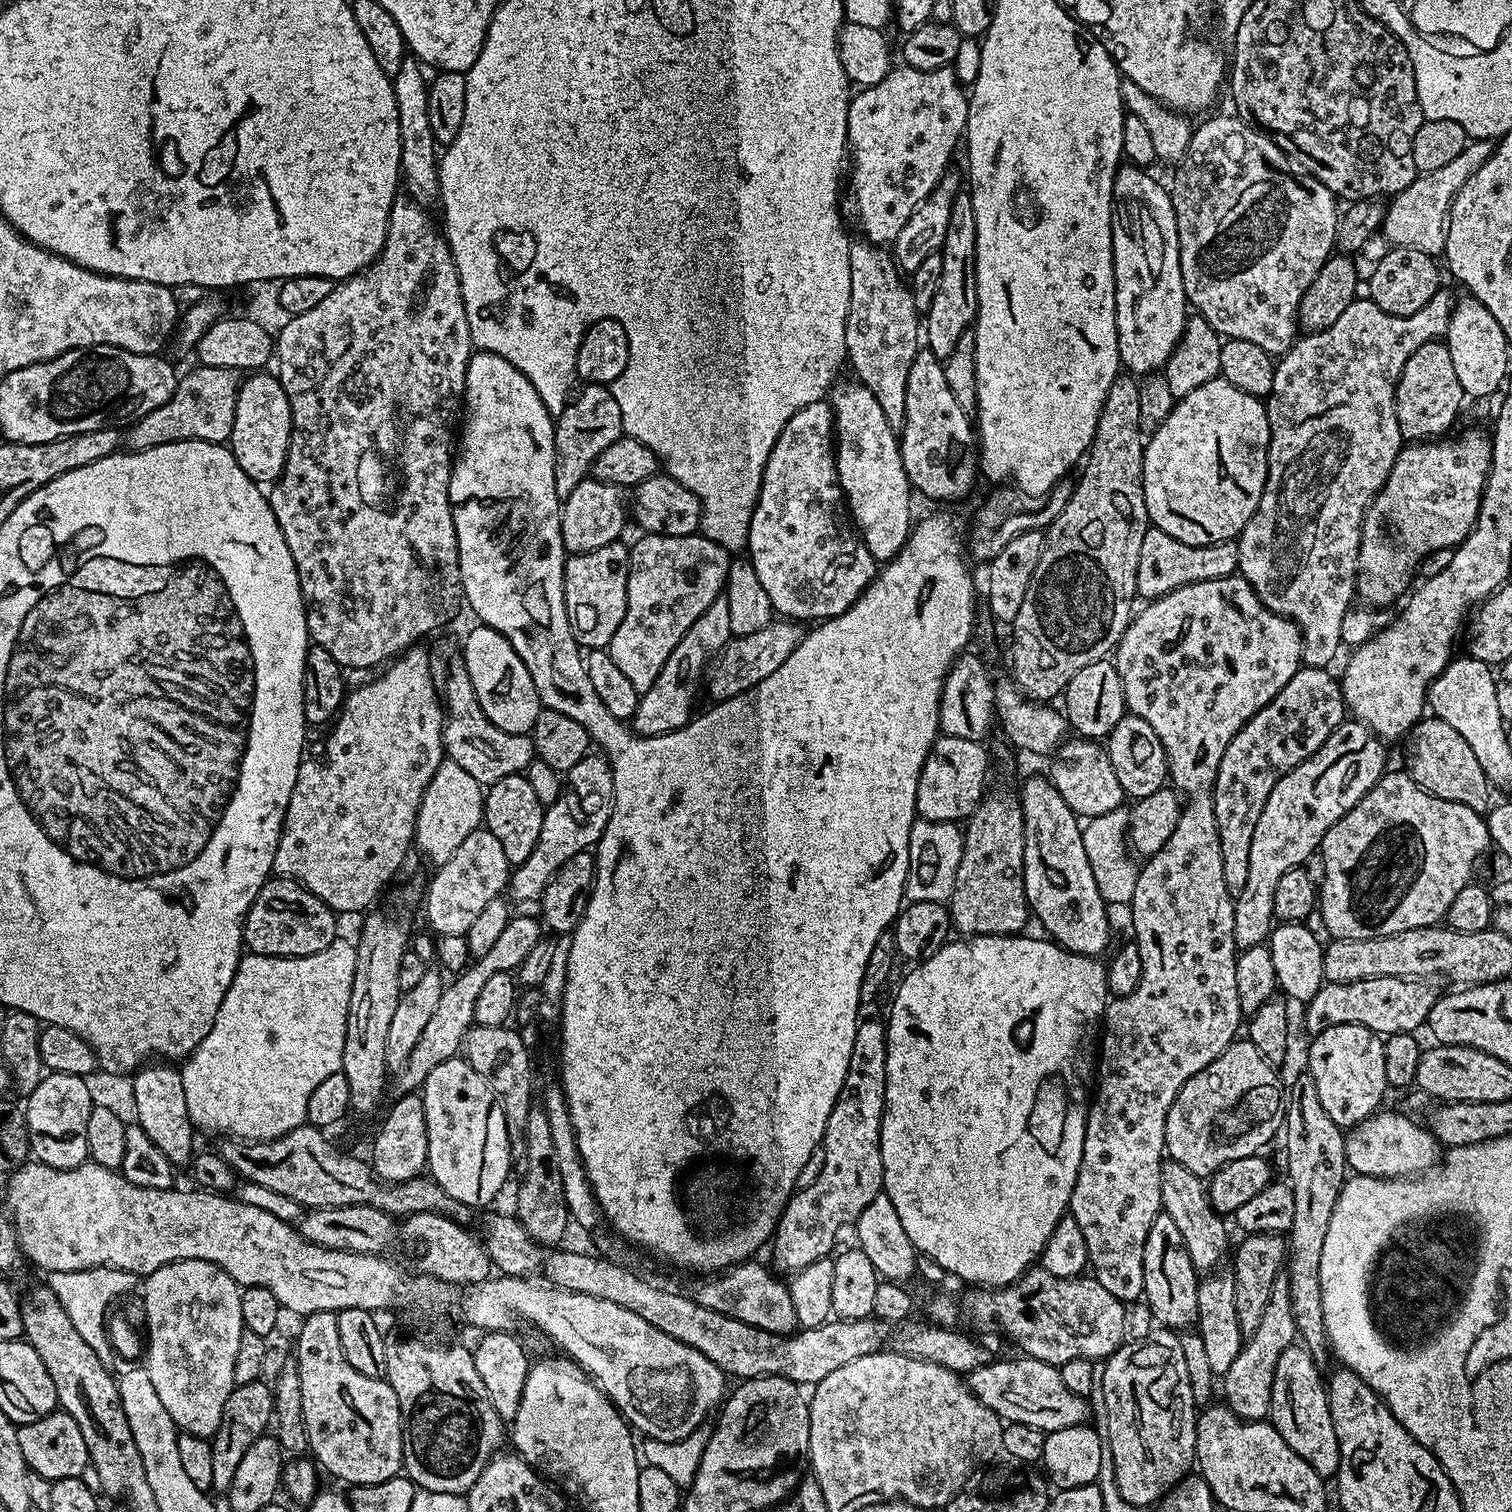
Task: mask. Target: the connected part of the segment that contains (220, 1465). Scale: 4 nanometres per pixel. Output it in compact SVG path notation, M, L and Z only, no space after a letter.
M259 1378L245 1384L237 1384L232 1389L230 1398L226 1398L226 1406L222 1410L222 1422L216 1433L210 1437L214 1461L214 1482L212 1486L217 1493L219 1491L220 1494L227 1493L234 1482L234 1470L238 1470L246 1450L250 1450L250 1446L254 1446L256 1439L269 1431L274 1420L272 1414L273 1395L273 1389Z

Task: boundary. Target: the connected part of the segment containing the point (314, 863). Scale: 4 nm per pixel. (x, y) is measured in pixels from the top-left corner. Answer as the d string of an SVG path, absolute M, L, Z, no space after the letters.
M413 646L403 653L399 658L393 659L391 663L383 669L384 673L372 678L368 683L359 687L353 687L345 695L344 702L340 706L340 711L331 725L330 731L326 736L326 743L323 745L324 756L328 760L308 760L301 759L298 778L294 782L294 790L290 794L290 802L286 806L284 815L284 825L278 838L278 846L274 854L272 863L273 873L277 876L285 876L291 880L296 880L302 884L310 894L322 898L326 906L330 906L333 912L343 914L343 912L360 912L371 909L372 904L380 896L380 891L391 882L396 876L396 871L404 864L404 859L408 856L408 847L413 847L416 839L416 819L418 810L422 802L422 794L426 786L430 784L430 778L438 770L438 766L444 763L446 753L444 751L444 706L438 689L432 680L432 674L428 668L429 649L424 646Z

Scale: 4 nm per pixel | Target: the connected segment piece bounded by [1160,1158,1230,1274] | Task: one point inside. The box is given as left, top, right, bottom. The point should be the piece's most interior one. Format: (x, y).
(1185, 1199)

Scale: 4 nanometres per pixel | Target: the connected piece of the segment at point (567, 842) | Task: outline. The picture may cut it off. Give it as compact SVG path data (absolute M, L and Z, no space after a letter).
M589 754L563 777L560 796L544 810L542 834L526 858L510 872L511 899L539 901L546 886L558 874L558 870L574 854L587 852L602 838L612 813L612 769L603 755Z

